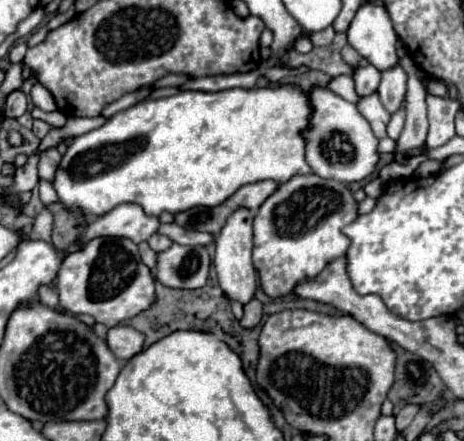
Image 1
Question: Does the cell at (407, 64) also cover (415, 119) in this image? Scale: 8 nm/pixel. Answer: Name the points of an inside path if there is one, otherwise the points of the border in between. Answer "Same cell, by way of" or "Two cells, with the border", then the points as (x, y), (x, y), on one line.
Same cell, by way of (414, 90)

